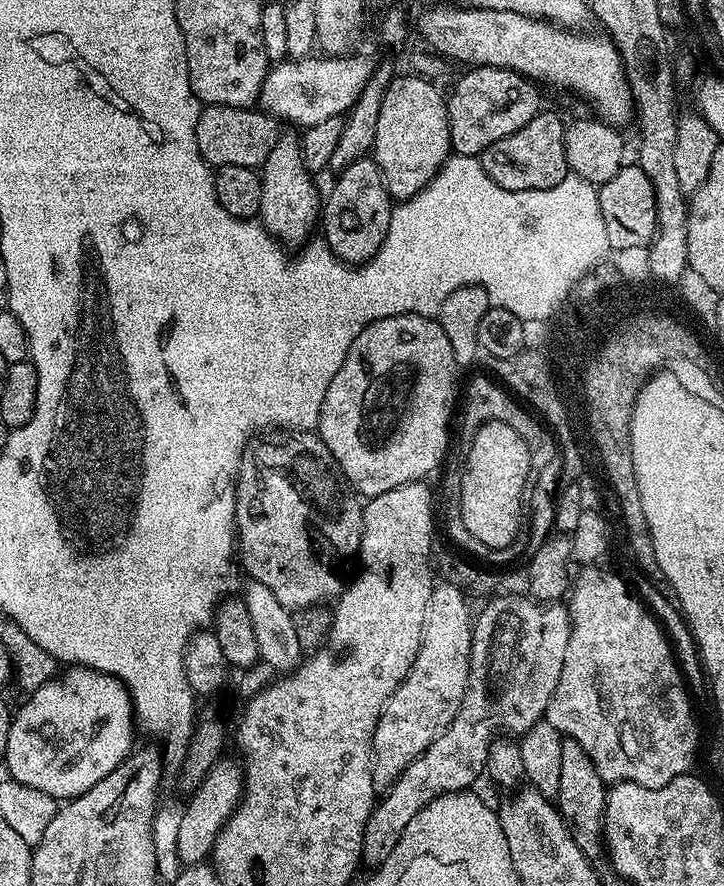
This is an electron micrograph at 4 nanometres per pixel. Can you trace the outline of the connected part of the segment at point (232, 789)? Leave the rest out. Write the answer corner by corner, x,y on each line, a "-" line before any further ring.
221,758
212,765
212,769
204,775
204,780
191,793
188,805
180,812
178,822
178,846
176,853
181,865
203,864
212,855
212,846
220,829
236,812
240,798
244,794
244,769
227,758

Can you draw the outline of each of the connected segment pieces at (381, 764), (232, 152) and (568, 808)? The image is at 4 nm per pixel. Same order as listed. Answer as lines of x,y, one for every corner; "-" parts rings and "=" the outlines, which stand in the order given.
447,582
435,585
426,601
426,614
422,614
422,638
420,649
414,658
414,666
406,678
390,694
372,739
372,784
377,790
387,790
412,762
420,757
437,736
442,735
463,704
464,691
468,685
468,668
472,658
472,626
474,612
468,609
469,597
458,586
=
221,104
201,107
196,137
198,150
210,166
246,166
259,169
270,158
270,152
282,135
281,125
275,116
252,108
235,108
=
564,738
561,742
562,770
559,775
558,792
554,799
560,816
566,822
574,842
582,850
588,860
599,861
605,855
604,846
604,807
606,806
606,781
598,774
594,762
590,762
590,754
578,746
578,742

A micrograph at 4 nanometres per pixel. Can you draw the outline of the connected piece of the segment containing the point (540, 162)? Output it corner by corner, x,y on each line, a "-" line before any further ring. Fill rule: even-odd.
542,110
533,120
526,122
526,126
522,126
522,130
494,142
494,146
481,152
478,159
482,170
498,186
515,192
518,190
546,190
558,186
558,182
562,182
562,178
566,178
570,174
564,145
565,127
565,121
560,121
554,113
548,112
548,110

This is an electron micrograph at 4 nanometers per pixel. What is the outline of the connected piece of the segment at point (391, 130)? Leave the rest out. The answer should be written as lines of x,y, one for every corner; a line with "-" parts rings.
397,75
384,91
382,111
378,113
374,159
388,187
388,195
396,202
423,192
450,155
452,139
446,96
432,84
435,83
431,79
422,76

